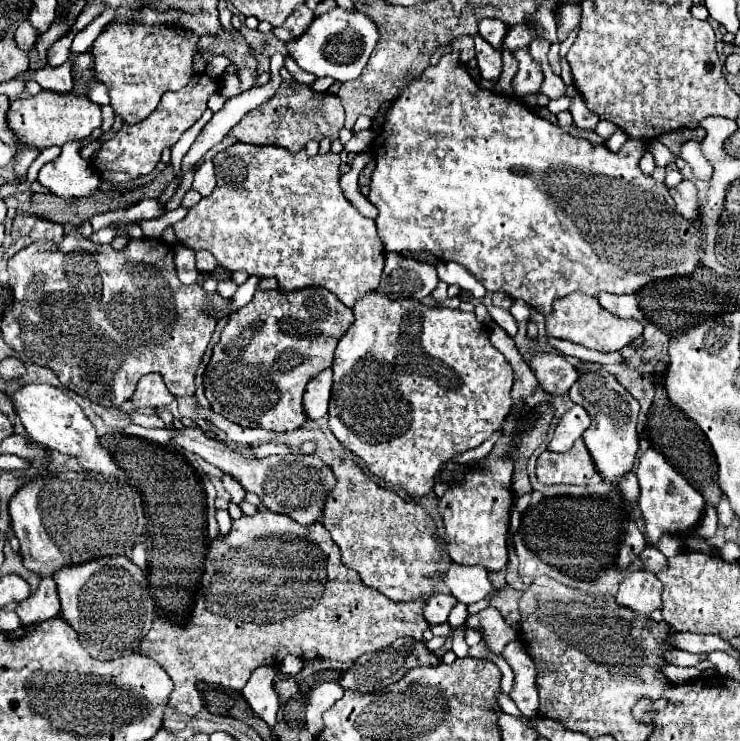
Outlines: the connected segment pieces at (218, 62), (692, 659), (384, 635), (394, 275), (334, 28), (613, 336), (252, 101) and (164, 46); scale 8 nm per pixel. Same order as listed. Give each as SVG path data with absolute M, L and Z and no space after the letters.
M213 56L205 68L207 74L213 74L217 78L217 74L223 74L223 70L231 64L231 60L227 56Z
M669 650L663 654L663 658L669 664L677 664L677 666L695 666L699 662L705 660L705 654L697 656L697 654L689 654L689 652L681 652L681 650Z
M259 510L255 516L233 520L231 532L209 544L189 618L183 622L155 618L153 628L141 640L137 650L143 656L153 658L171 676L175 688L169 694L167 704L177 714L195 716L203 706L197 690L199 682L241 690L253 670L259 666L279 666L289 654L301 660L333 658L355 662L361 654L381 650L397 638L421 642L423 632L429 628L421 618L423 606L425 602L393 602L387 596L381 596L381 592L365 586L359 574L341 562L339 546L331 540L321 522L301 526L285 514Z
M387 254L379 292L391 300L423 300L435 290L437 282L439 278L433 264L405 258L401 254Z
M333 8L331 12L315 18L301 38L287 42L287 50L303 70L315 76L331 76L333 80L343 82L355 80L361 74L369 60L369 54L377 44L377 38L377 27L373 26L373 22L369 22L365 14L361 14L359 10L345 12L341 8Z
M573 292L573 294L557 300L553 314L549 314L545 318L545 326L547 326L547 334L553 338L571 340L575 344L581 344L581 346L597 350L597 352L617 352L617 350L625 348L633 338L643 334L643 326L639 322L621 320L621 318L609 314L607 310L603 310L599 306L597 298L581 294L581 292Z
M275 53L270 58L270 73L271 80L265 84L265 86L257 86L257 88L251 88L251 90L247 90L247 92L243 92L243 94L239 94L239 96L235 96L235 98L231 98L231 100L227 100L225 102L225 106L219 110L219 112L215 112L213 114L213 118L207 122L207 126L201 130L201 134L197 136L197 140L195 140L195 144L191 146L191 150L185 154L185 158L183 158L183 166L181 166L181 172L187 172L193 164L197 164L197 162L201 162L203 160L203 156L215 146L215 144L219 144L227 134L229 134L229 130L249 112L249 110L253 110L253 108L257 108L257 106L261 106L263 102L267 102L275 92L277 92L277 88L281 86L281 82L283 82L283 78L279 76L280 69L285 64L285 56L280 53Z
M109 24L93 42L91 54L95 58L95 70L97 78L109 88L111 96L111 106L113 110L123 118L125 124L135 124L145 120L153 108L157 108L157 102L163 92L167 90L181 90L189 78L193 76L193 56L195 56L195 44L197 38L187 36L183 30L169 28L169 26L155 26L153 32L147 32L141 24L131 26L131 24Z

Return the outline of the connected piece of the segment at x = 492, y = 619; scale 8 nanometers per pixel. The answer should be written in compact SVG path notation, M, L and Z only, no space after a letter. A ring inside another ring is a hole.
M485 608L475 616L469 616L465 622L467 628L481 632L481 640L489 648L489 652L503 656L503 648L517 638L515 630L505 624L503 616L497 608Z

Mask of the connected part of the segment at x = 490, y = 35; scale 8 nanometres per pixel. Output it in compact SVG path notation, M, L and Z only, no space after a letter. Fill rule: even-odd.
M485 18L479 22L479 36L483 40L487 40L493 48L501 48L501 40L505 38L507 34L507 24L501 22L501 20L493 20L493 18Z

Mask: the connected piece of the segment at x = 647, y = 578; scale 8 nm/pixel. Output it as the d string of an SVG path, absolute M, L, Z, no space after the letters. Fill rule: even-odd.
M625 572L615 600L637 614L649 616L653 610L661 610L661 592L663 586L653 572Z

